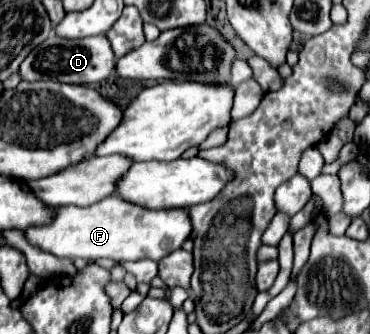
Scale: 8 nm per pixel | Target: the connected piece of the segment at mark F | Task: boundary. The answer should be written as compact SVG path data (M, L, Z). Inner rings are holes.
M108 196L106 200L100 200L92 206L86 208L56 208L56 218L50 226L32 226L26 232L26 238L30 244L40 246L46 252L52 252L60 258L86 258L86 260L96 260L96 258L112 258L112 260L160 260L180 248L192 234L192 220L188 216L186 208L170 208L170 210L148 210L138 204L132 204L128 200L122 200L120 196Z

